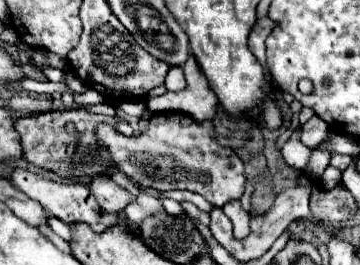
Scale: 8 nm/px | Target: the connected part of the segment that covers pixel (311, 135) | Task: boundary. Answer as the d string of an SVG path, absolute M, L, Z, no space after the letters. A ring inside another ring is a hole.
M312 117L308 123L300 127L300 141L304 145L318 145L328 131L328 123L324 123L320 117Z

